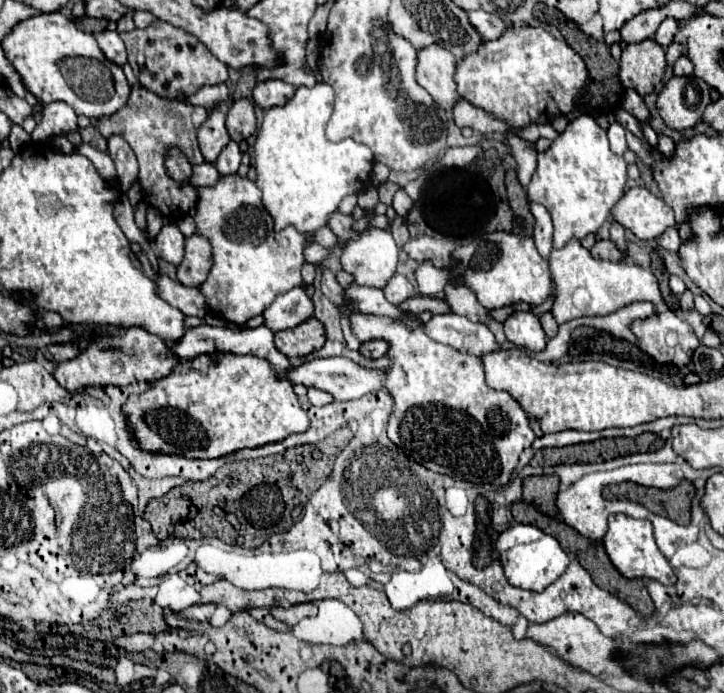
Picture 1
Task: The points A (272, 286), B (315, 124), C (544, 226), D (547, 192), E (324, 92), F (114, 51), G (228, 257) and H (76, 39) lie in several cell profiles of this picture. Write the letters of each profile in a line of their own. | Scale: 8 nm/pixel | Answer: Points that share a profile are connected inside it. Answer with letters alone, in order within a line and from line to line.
A G
B E
C
D
F
H

